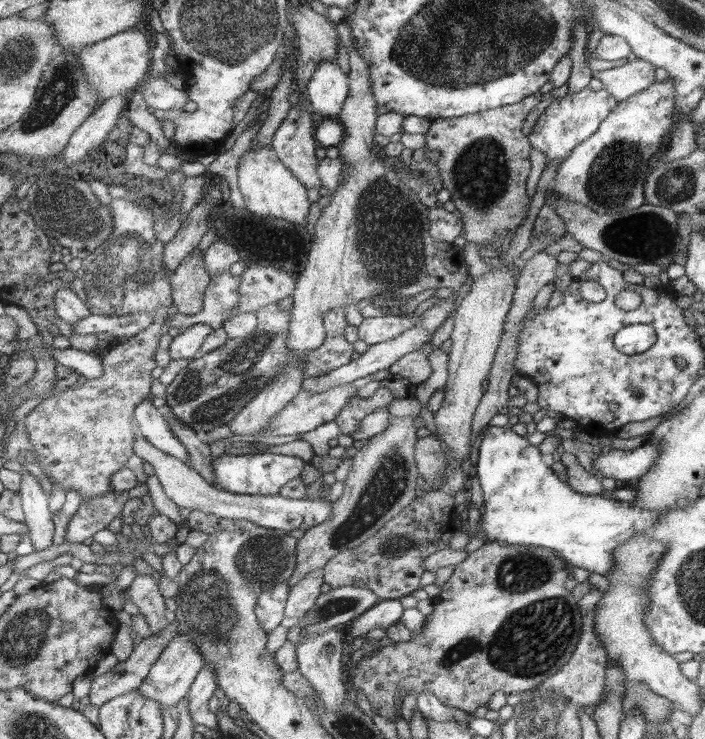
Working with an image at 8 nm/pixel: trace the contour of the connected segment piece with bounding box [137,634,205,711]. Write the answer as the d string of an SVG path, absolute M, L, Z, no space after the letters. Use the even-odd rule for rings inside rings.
M178 634L160 653L147 678L137 690L146 698L159 702L162 711L166 710L166 708L177 708L182 699L190 694L190 687L193 686L193 682L204 666L204 657L201 655L200 649L195 647L193 638L188 634Z

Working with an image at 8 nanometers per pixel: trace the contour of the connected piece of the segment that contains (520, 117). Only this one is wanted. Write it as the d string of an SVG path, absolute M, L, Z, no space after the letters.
M542 92L530 94L516 104L502 106L478 112L476 114L438 119L431 121L423 146L424 158L436 165L443 188L451 194L449 200L460 212L464 230L461 232L468 242L481 246L489 244L494 247L507 245L516 232L518 226L526 220L531 198L526 195L526 180L530 174L530 150L533 146L529 137L522 133L526 115L543 99Z

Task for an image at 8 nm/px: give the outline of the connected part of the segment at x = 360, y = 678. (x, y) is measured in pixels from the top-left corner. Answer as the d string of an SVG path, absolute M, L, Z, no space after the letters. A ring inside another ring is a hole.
M486 541L456 565L448 582L432 598L434 611L425 616L420 634L414 634L410 641L393 642L379 651L367 652L358 662L345 662L345 679L351 692L366 694L371 710L395 723L396 692L401 692L403 699L412 690L418 695L430 690L442 704L474 714L474 710L484 706L498 690L506 695L523 694L540 686L569 662L575 651L574 644L580 642L579 600L564 588L572 570L572 565L556 558L554 551L541 546Z

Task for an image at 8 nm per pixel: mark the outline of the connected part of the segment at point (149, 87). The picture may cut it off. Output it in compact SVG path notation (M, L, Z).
M162 76L146 79L146 84L142 84L142 98L148 107L152 107L156 111L184 111L185 104L190 101L186 91L178 90Z

